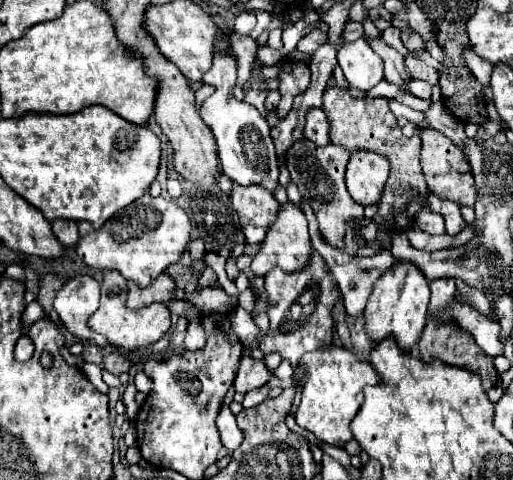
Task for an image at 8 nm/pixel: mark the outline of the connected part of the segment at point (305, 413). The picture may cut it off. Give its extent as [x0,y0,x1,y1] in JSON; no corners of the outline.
[295,345,379,447]

